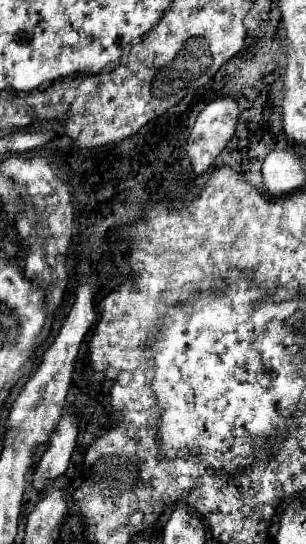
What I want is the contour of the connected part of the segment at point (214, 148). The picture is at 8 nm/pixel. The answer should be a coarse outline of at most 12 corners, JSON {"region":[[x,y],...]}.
{"region":[[220,96],[198,114],[188,142],[206,172],[236,132],[238,100]]}

